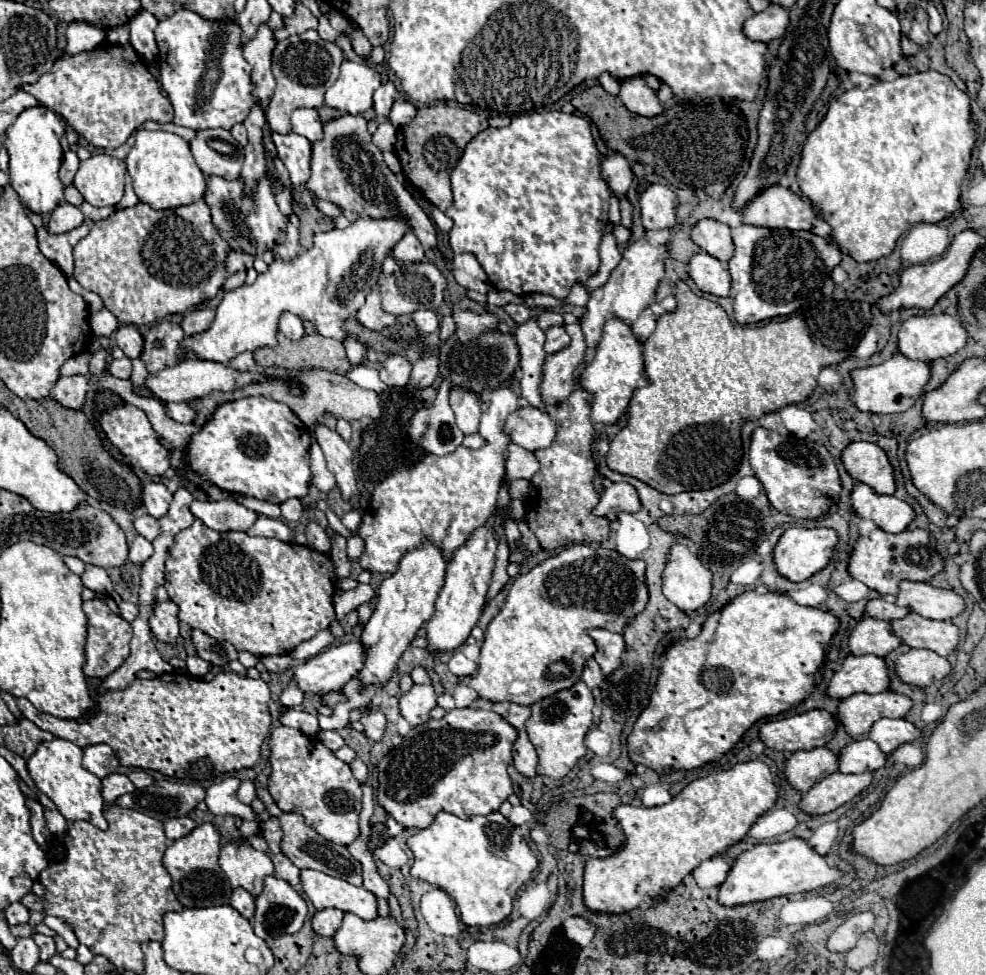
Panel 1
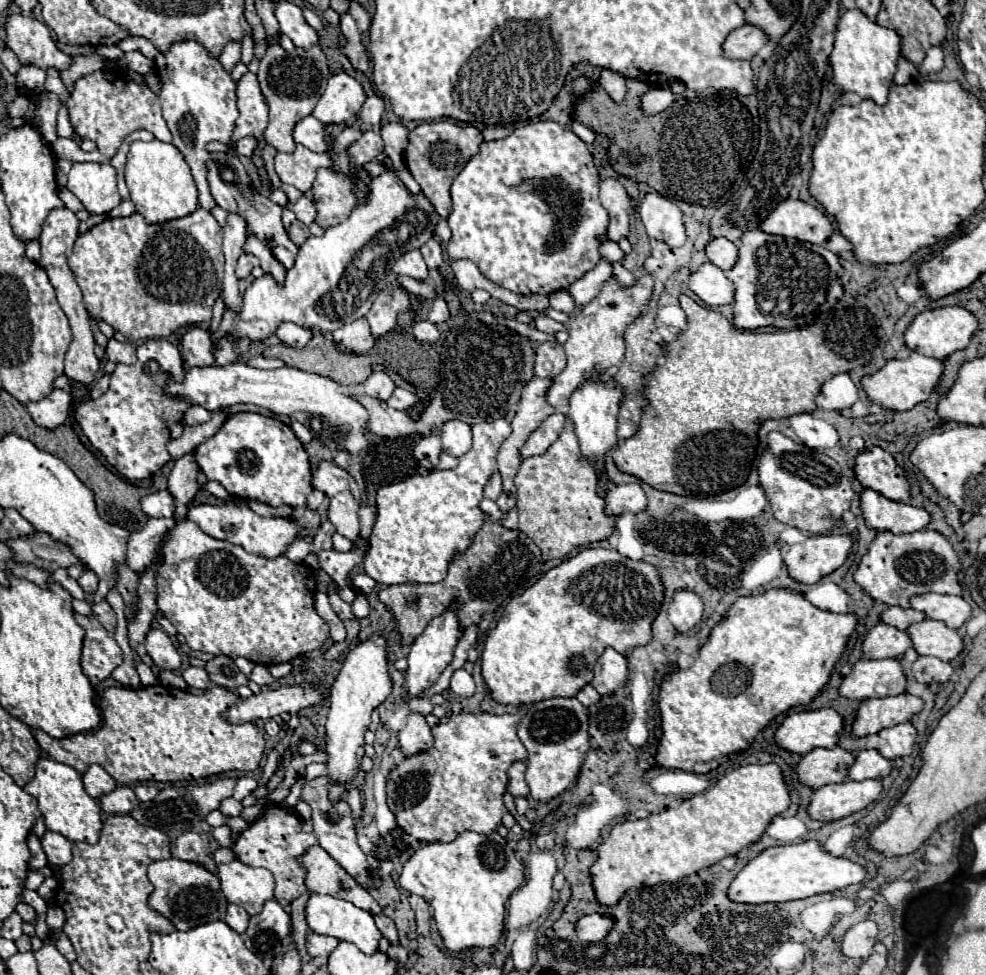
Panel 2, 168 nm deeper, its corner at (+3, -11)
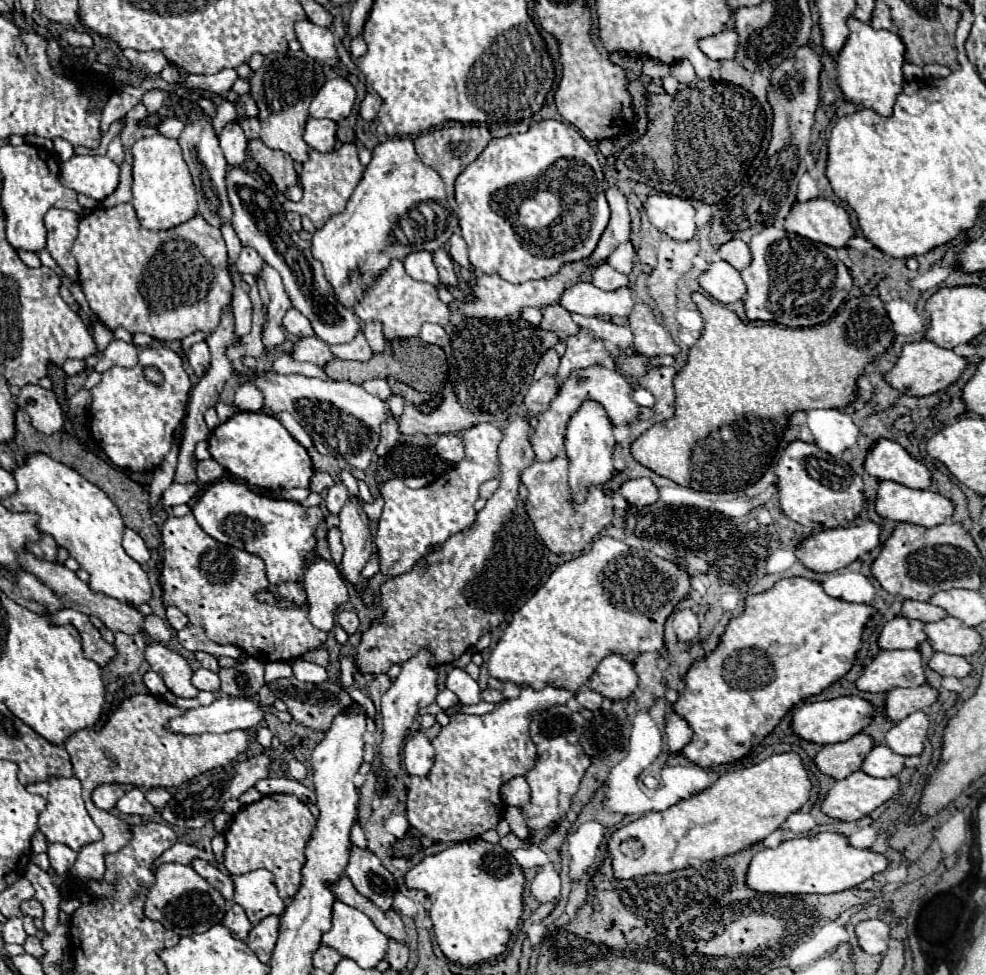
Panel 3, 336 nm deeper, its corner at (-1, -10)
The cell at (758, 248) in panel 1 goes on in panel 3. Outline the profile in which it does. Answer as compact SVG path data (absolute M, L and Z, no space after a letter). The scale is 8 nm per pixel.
M771 225L753 235L749 247L753 261L741 271L741 277L747 285L745 313L751 321L773 321L785 327L813 327L827 321L853 287L849 269L829 245Z

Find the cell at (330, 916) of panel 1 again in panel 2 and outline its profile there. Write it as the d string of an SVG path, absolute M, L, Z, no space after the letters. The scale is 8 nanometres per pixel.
M315 932L307 936L307 952L313 958L327 958L335 950L337 944L339 944L339 940L333 936L323 936L323 934L315 934Z

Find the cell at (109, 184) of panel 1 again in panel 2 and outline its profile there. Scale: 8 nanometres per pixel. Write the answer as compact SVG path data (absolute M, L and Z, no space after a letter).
M73 164L67 188L81 200L89 214L109 214L121 204L111 164Z

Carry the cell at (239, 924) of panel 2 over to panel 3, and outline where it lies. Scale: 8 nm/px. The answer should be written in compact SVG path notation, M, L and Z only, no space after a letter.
M235 903L235 905L231 905L231 909L229 909L229 913L225 913L225 917L223 917L223 925L233 933L233 937L235 939L247 939L247 935L249 935L249 931L253 929L253 925L249 923L249 919L247 919L247 915L245 915L245 911Z

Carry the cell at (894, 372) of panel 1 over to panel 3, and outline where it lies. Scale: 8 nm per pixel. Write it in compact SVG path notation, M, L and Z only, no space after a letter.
M921 339L915 343L907 343L903 347L903 353L897 361L897 365L885 375L885 379L899 391L903 391L905 395L911 397L925 397L925 395L933 395L937 391L945 391L951 383L955 383L959 379L959 375L963 373L963 369L967 367L967 359L957 355L951 349L939 347L937 343L929 341L929 339Z

